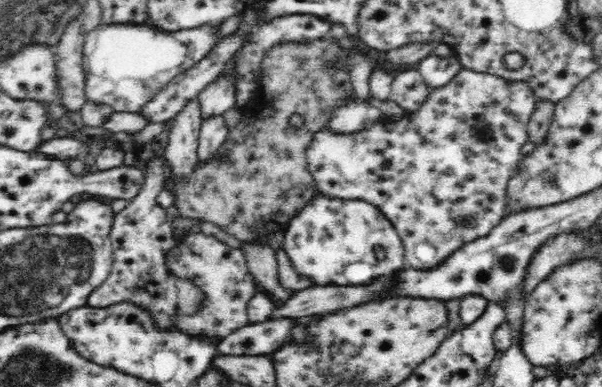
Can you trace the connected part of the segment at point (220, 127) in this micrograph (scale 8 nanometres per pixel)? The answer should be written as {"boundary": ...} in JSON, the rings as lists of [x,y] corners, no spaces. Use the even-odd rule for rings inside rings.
{"boundary":[[[222,115],[205,118],[200,126],[197,140],[197,162],[208,162],[228,138],[228,126]]]}

